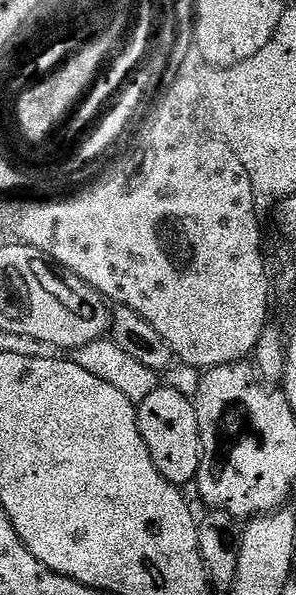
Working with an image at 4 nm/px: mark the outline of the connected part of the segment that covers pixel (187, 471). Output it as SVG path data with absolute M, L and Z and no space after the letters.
M160 385L155 388L145 401L137 404L137 414L139 417L139 432L149 449L149 457L153 457L153 465L165 481L169 481L174 487L180 489L186 488L186 483L194 484L196 482L199 466L203 463L203 446L199 440L199 426L197 425L197 413L195 404L190 394L182 395L175 387L166 387Z

